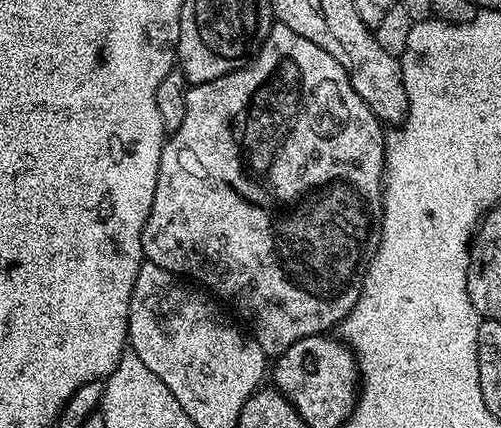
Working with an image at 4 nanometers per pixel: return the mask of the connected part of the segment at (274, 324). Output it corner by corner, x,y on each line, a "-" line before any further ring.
280,23
274,24
263,47
248,65
219,79
190,87
185,92
185,99
186,115
182,126
168,134
165,146
161,149
155,199
151,199
151,211
141,236
144,260
150,265
163,267
168,273
176,273
220,298
238,318
242,317
240,320
257,340
259,347
263,347
266,358
277,358
283,351
287,351
287,347
291,347
291,343
299,343
299,339
336,330
355,307
365,282
365,271
377,254
381,242
381,190
385,180
387,136
382,122
378,121
371,107
359,99
355,87
351,87
351,79
345,68
335,63
335,59
331,59
323,47
315,47
311,39
295,35
291,27

